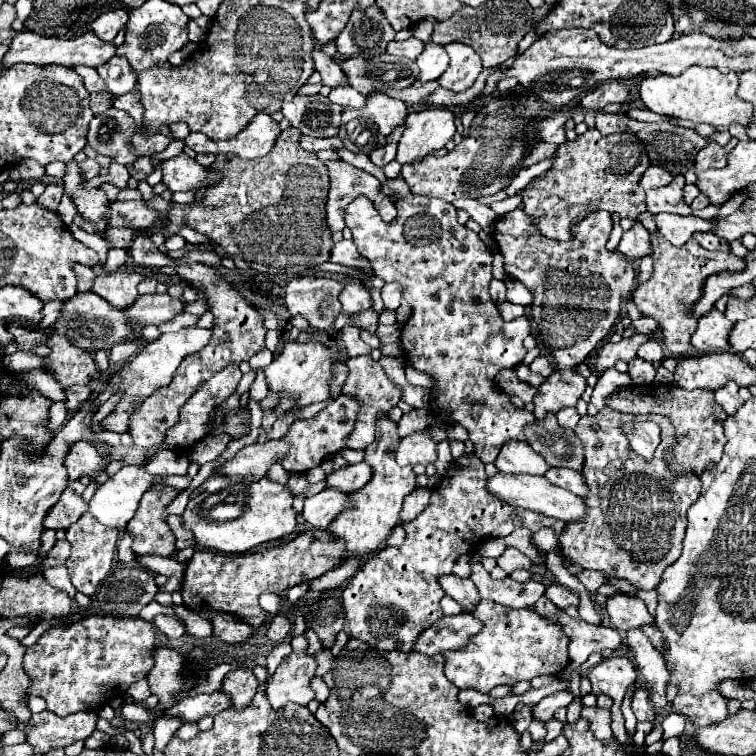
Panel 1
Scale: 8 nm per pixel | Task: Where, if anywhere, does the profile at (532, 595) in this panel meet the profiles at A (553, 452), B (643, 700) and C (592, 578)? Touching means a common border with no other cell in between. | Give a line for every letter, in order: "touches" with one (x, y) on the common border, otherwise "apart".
A: apart
B: apart
C: apart

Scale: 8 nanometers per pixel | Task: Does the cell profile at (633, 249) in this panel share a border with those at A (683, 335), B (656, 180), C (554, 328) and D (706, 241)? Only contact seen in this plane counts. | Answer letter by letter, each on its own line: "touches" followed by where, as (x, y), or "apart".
A: touches (651, 246)
B: apart
C: touches (625, 256)
D: apart

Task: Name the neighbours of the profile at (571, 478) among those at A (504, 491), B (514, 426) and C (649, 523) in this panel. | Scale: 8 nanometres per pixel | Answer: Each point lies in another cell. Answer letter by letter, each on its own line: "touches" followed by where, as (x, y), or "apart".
A: touches (562, 488)
B: apart
C: touches (586, 484)

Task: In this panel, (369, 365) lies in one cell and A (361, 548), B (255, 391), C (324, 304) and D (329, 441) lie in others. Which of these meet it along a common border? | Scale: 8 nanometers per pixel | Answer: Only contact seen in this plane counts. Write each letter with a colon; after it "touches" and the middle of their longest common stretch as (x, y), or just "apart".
A: touches (375, 430)
B: apart
C: apart
D: touches (355, 418)

